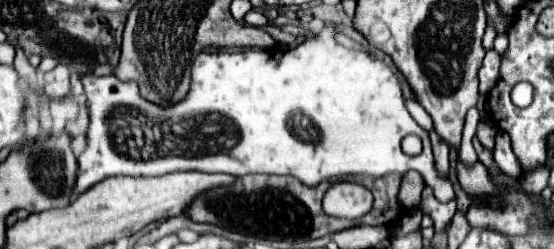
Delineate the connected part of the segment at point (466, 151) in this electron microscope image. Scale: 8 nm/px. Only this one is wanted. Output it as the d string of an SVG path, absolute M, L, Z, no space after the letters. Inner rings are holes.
M463 138L463 144L461 144L461 160L463 160L465 164L473 164L473 162L477 160L477 154L475 154L475 150L473 150L473 144L471 144L471 140L467 140L467 138Z

